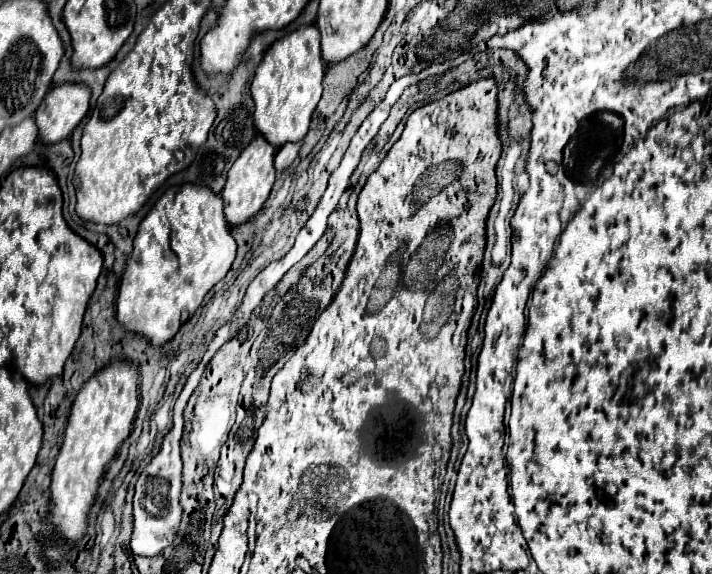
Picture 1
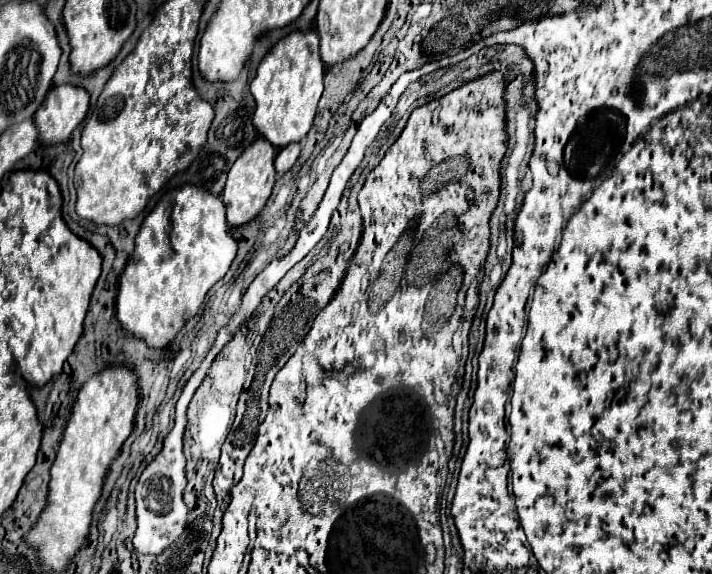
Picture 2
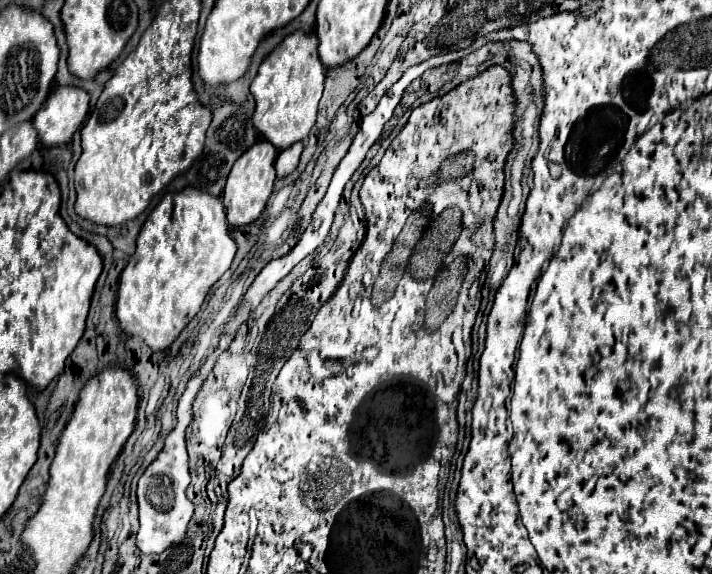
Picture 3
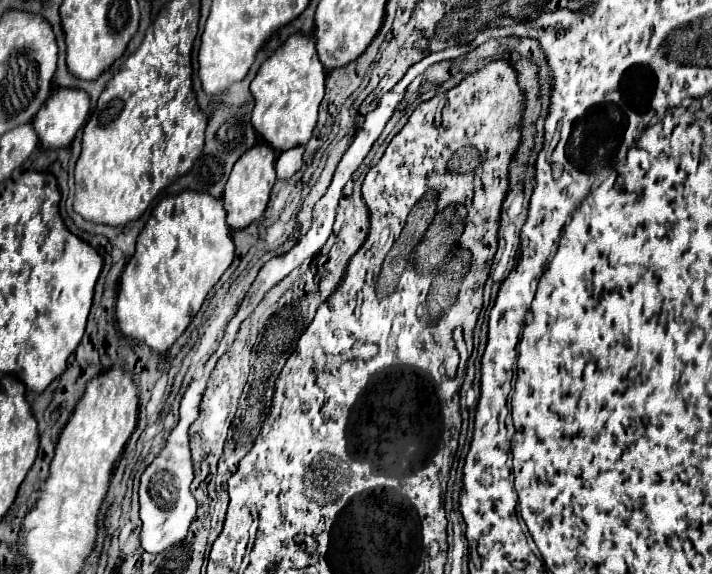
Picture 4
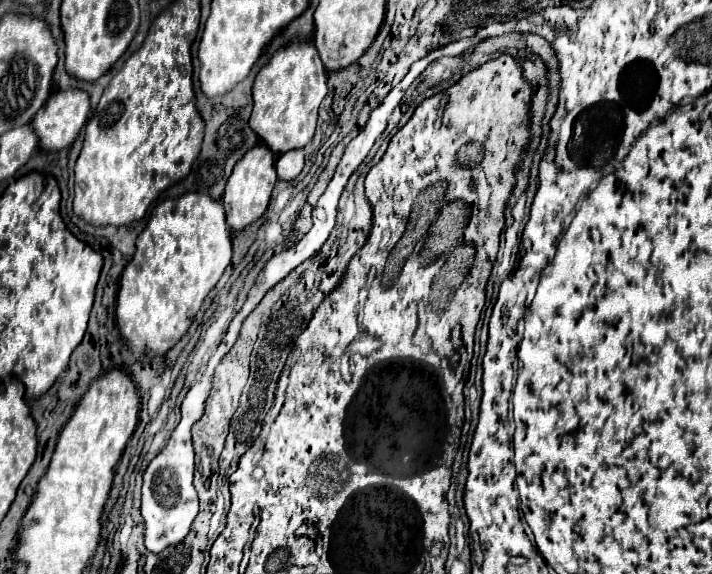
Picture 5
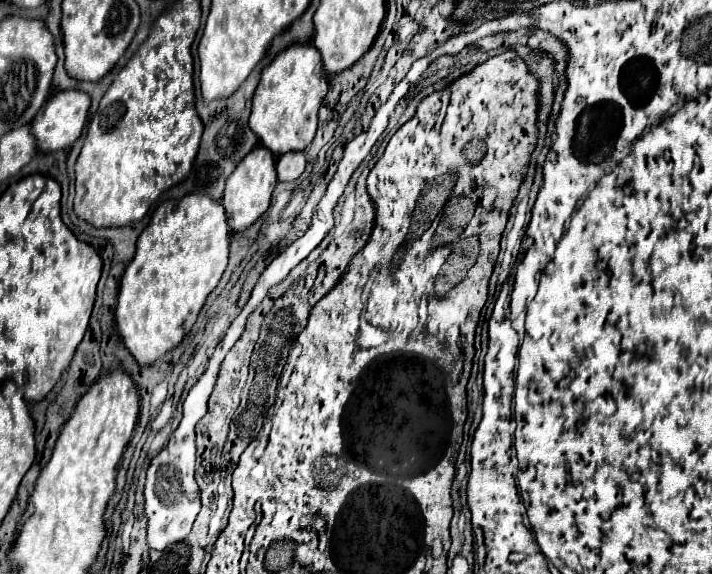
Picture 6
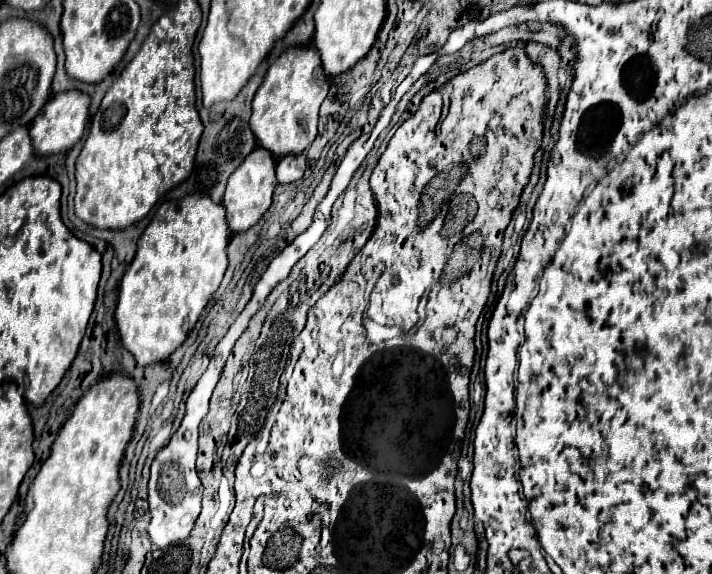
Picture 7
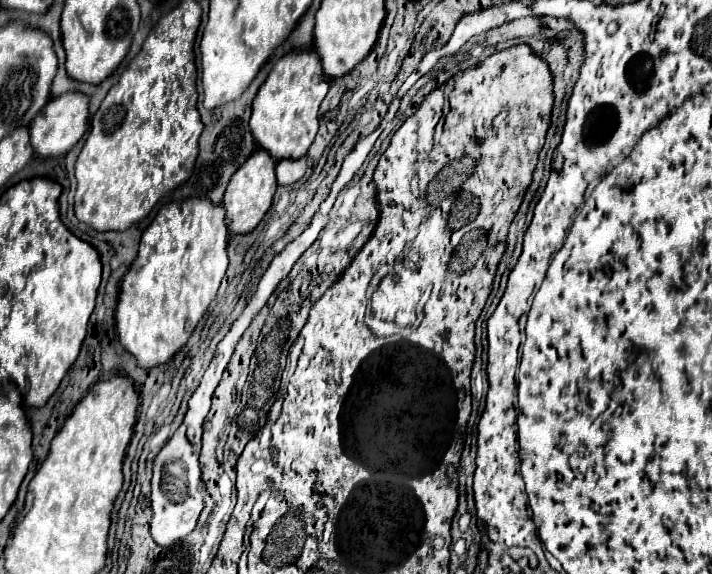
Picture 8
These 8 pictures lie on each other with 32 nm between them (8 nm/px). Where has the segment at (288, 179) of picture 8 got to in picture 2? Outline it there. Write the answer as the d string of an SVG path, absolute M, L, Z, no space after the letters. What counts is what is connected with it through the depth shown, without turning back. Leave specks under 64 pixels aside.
M300 142L288 144L288 148L278 150L278 156L276 156L276 172L278 172L278 176L282 176L284 172L288 172L294 166L296 158L300 156L300 150L302 150Z

